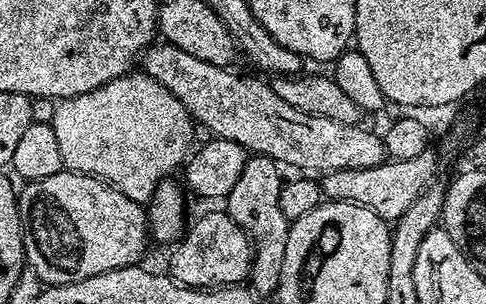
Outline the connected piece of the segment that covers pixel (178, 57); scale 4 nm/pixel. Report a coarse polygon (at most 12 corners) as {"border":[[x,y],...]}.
{"border":[[149,45],[197,126],[312,175],[378,167],[384,138],[306,115],[259,76]]}

